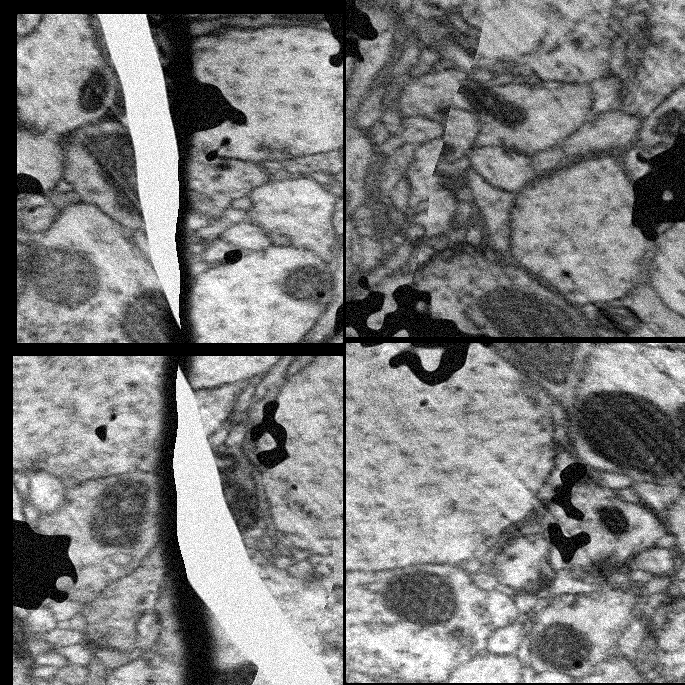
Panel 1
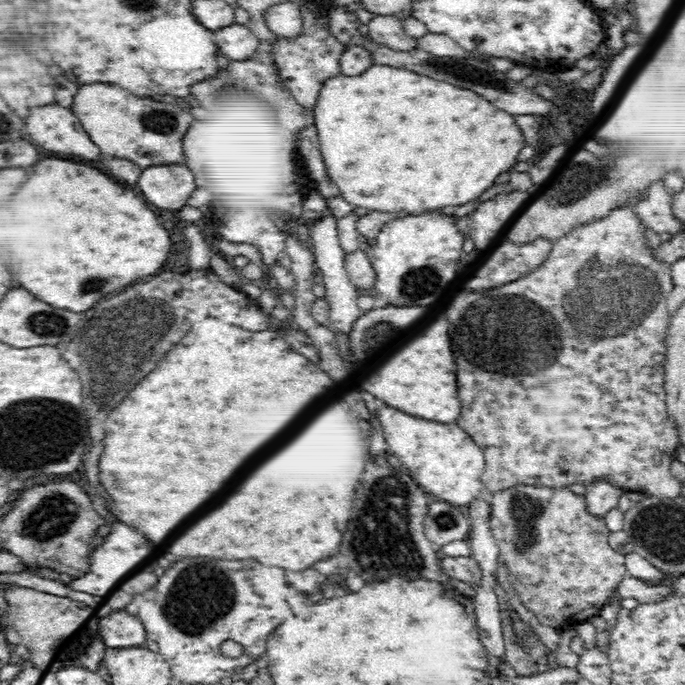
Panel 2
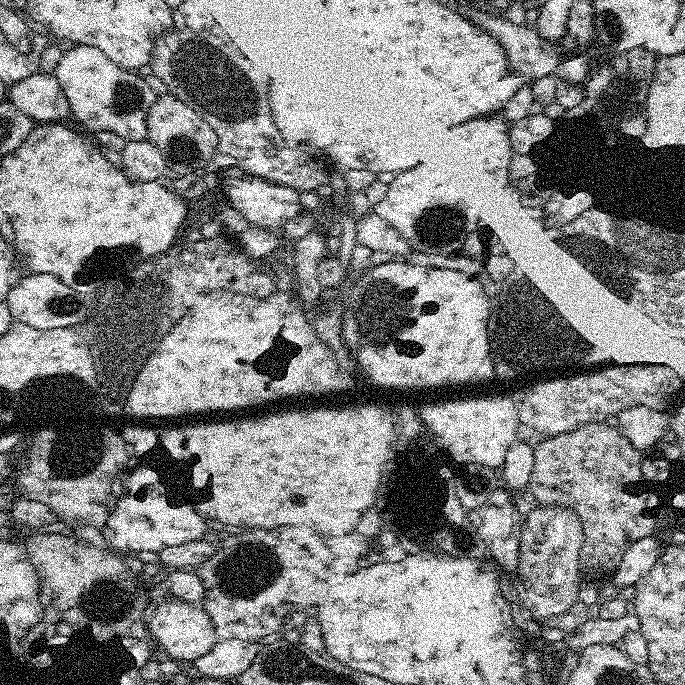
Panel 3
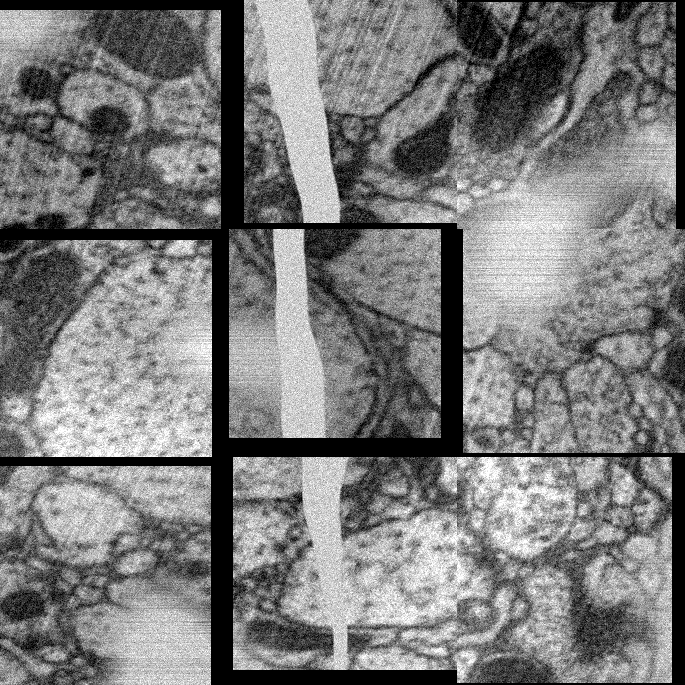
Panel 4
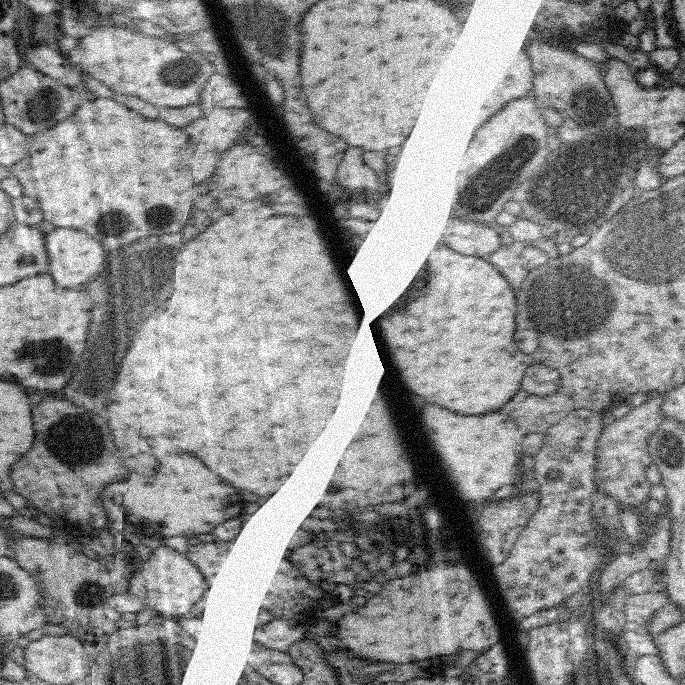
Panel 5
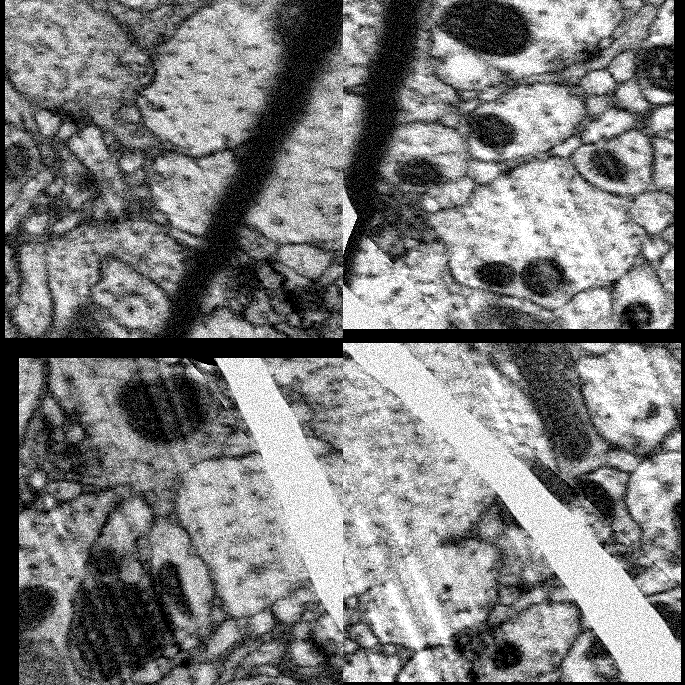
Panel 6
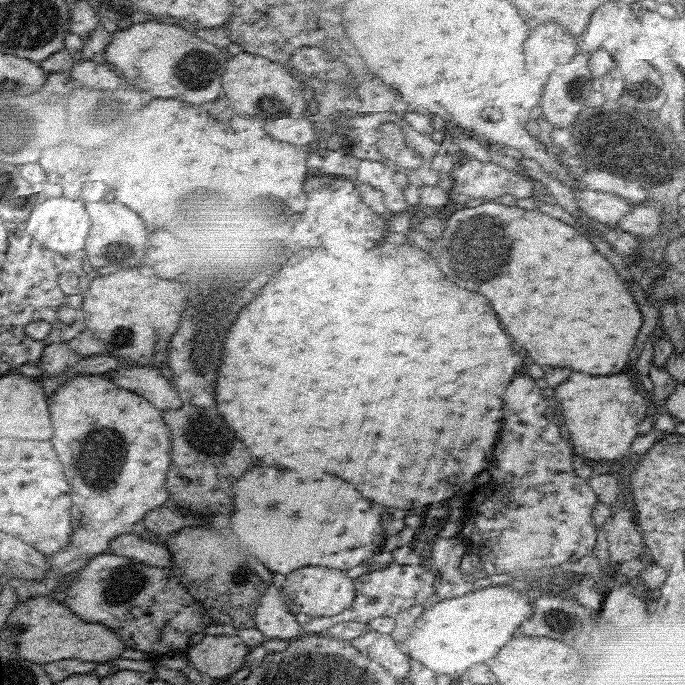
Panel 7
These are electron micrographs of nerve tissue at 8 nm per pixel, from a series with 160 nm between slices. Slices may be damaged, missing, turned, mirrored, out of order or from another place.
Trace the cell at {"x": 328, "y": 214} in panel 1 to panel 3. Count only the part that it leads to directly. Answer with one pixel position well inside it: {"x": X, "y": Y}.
{"x": 435, "y": 205}

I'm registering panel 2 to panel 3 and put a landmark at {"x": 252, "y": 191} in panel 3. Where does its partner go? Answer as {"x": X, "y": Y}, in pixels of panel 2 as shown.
{"x": 252, "y": 221}

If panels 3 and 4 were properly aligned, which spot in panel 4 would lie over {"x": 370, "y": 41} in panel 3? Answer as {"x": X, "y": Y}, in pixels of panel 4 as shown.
{"x": 335, "y": 24}

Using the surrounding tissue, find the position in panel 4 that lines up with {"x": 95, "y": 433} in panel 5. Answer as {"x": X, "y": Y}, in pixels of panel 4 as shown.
{"x": 18, "y": 440}

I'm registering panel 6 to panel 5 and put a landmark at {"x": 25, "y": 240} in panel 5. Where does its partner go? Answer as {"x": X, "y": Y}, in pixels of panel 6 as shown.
{"x": 640, "y": 301}

